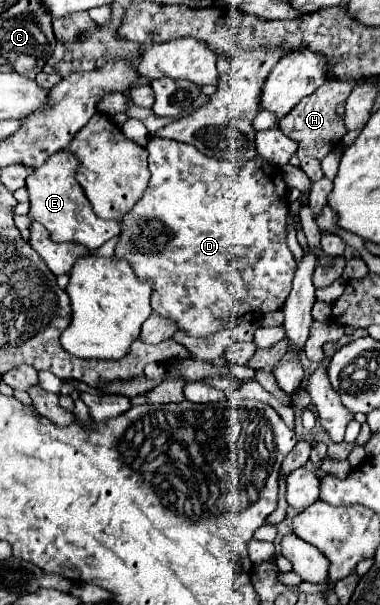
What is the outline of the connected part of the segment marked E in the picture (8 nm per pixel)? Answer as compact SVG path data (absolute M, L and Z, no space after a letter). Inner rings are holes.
M62 149L54 153L42 167L34 169L34 173L26 181L26 189L30 195L30 215L34 221L44 225L50 233L50 239L56 243L80 243L88 247L90 251L102 247L108 239L118 235L118 221L106 221L100 219L92 209L90 203L82 191L82 187L76 181L76 165L78 161L70 151Z

